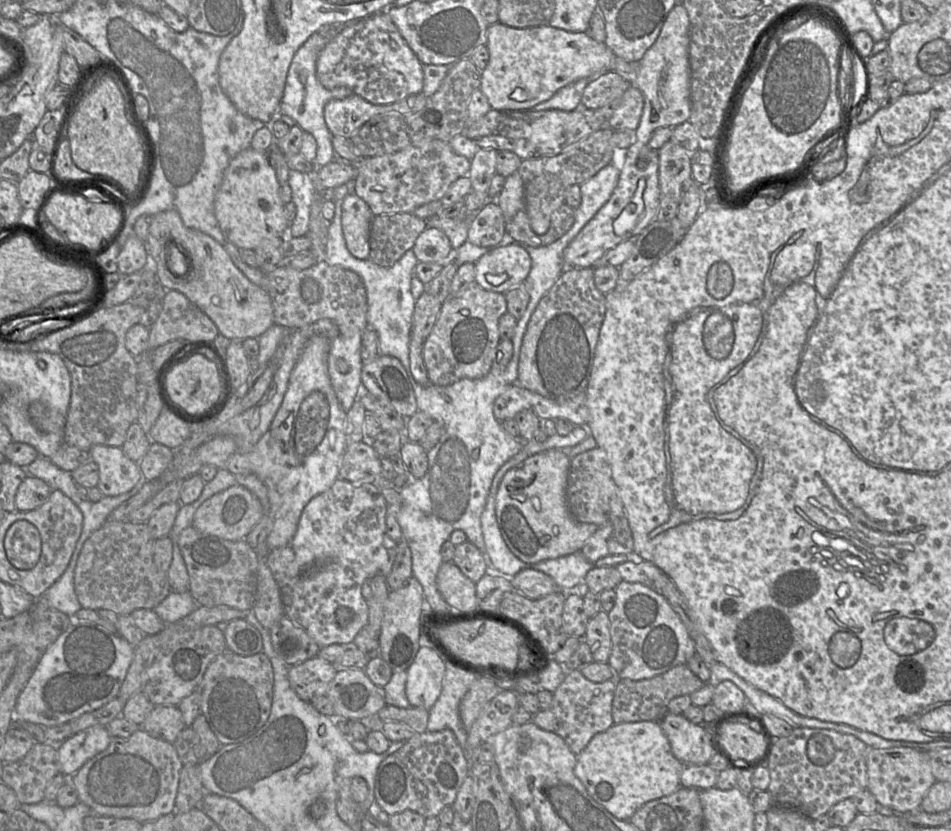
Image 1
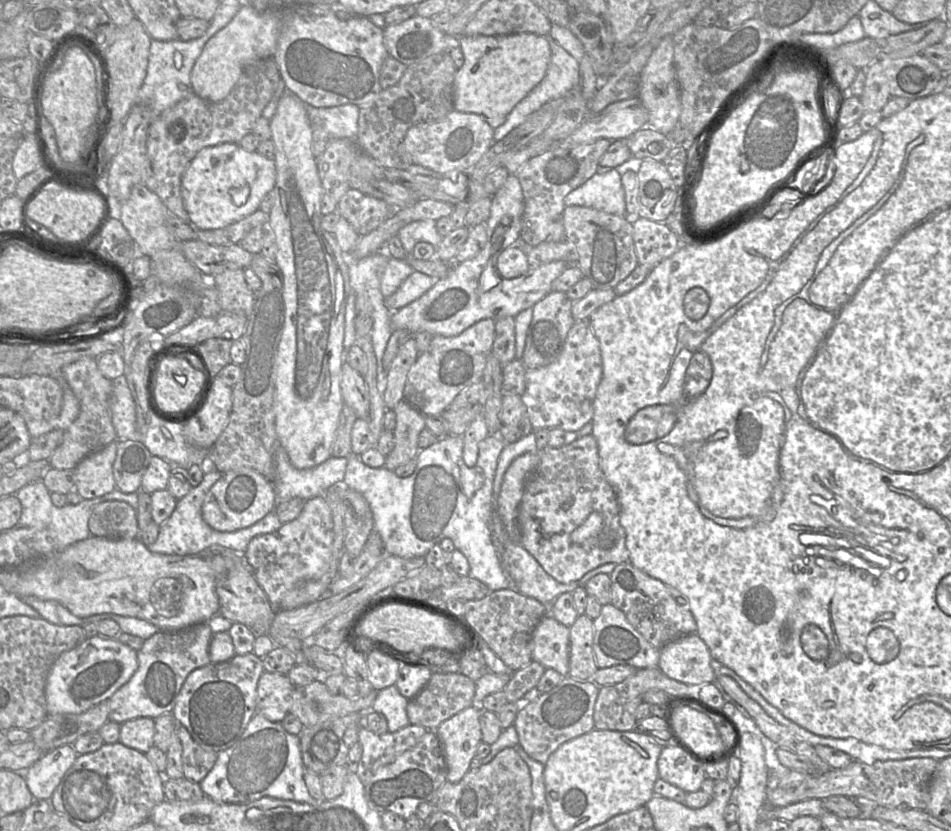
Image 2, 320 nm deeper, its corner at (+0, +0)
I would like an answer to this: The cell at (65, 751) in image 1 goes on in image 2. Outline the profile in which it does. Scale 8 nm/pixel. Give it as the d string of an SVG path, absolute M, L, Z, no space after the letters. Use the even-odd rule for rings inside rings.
M72 744L62 745L44 753L27 770L16 770L16 772L25 777L35 800L49 800L77 756Z

